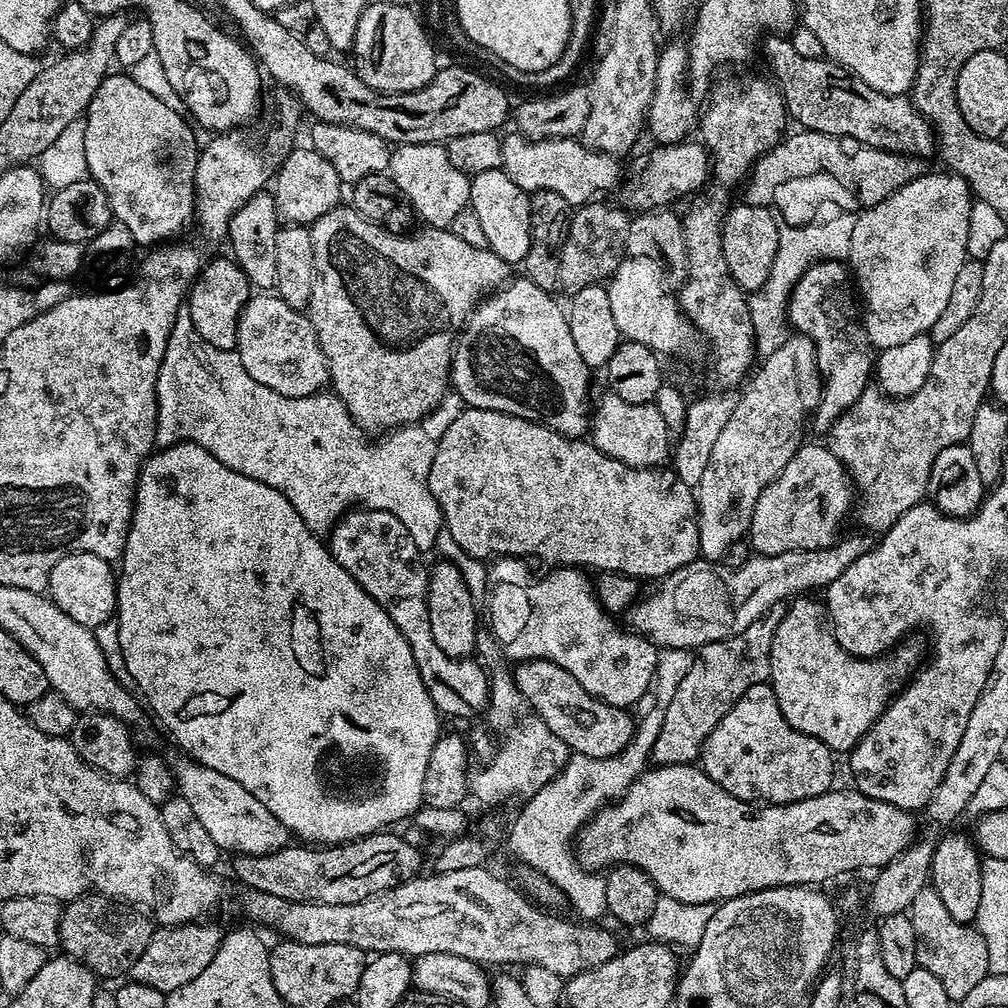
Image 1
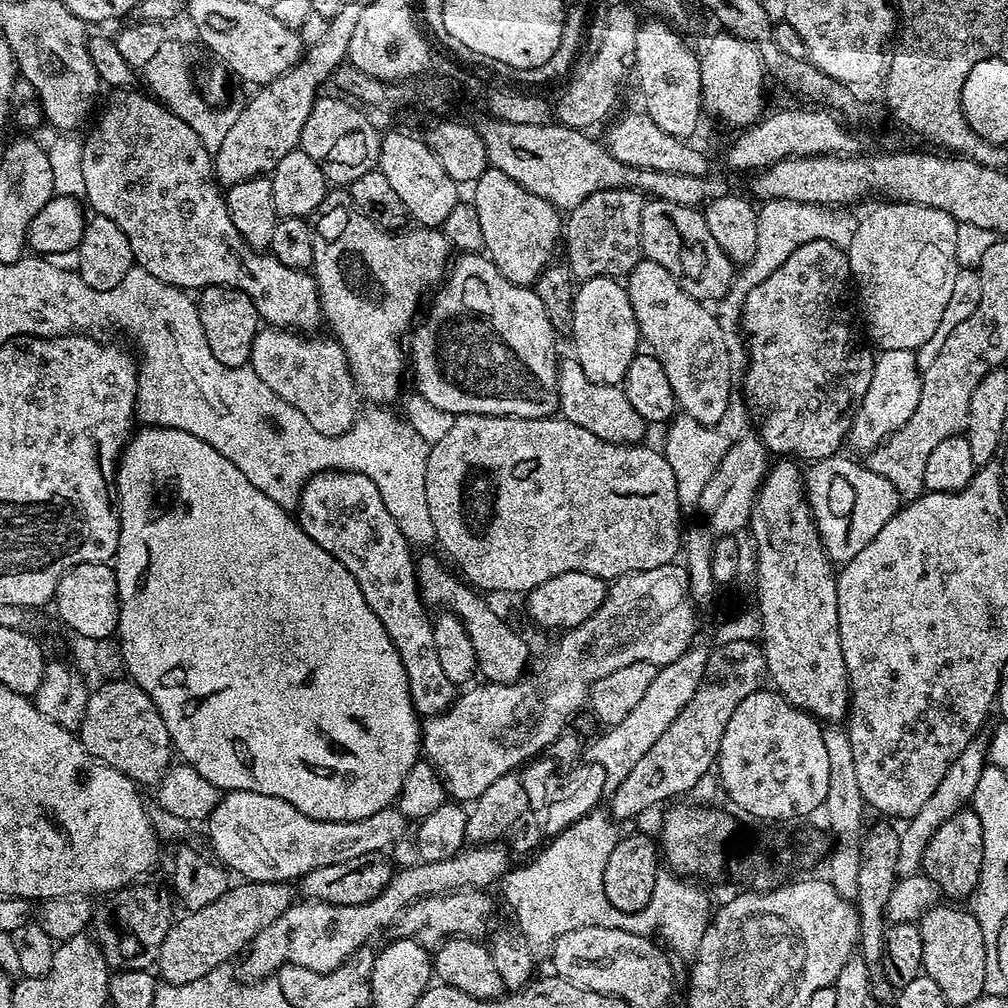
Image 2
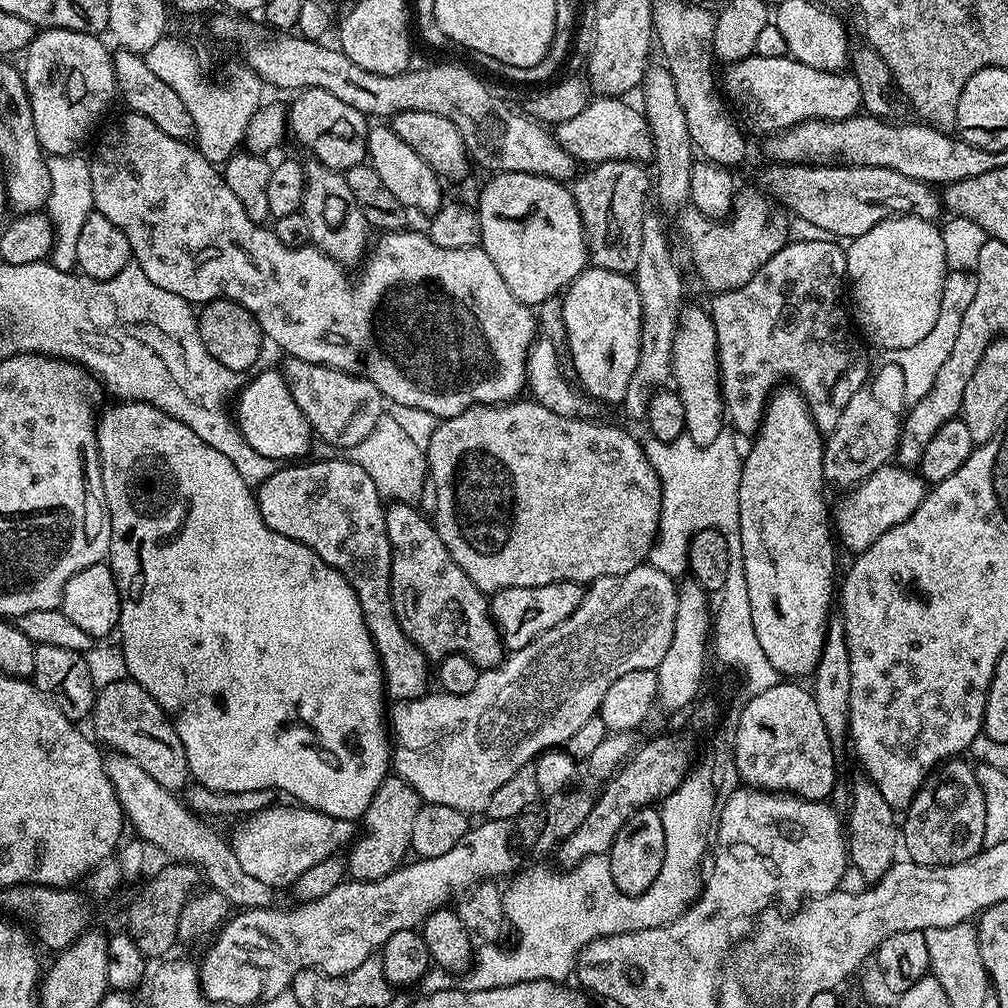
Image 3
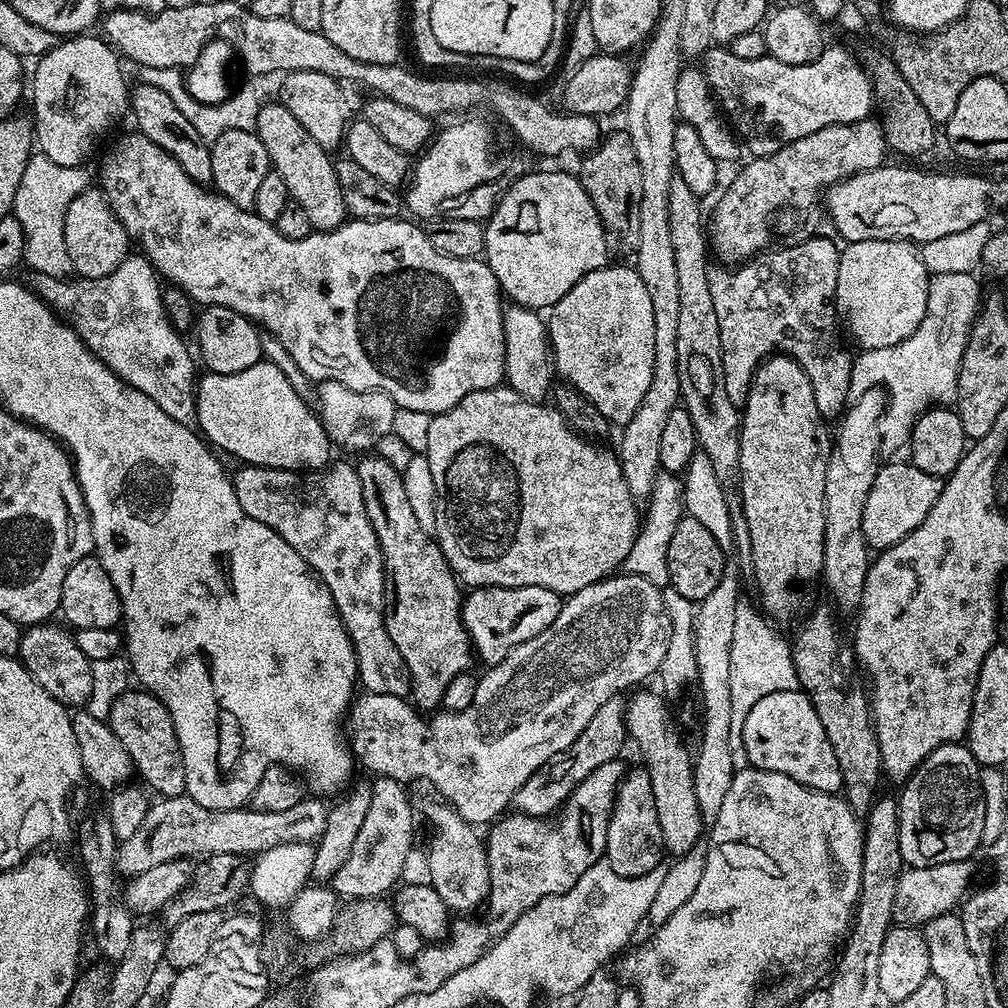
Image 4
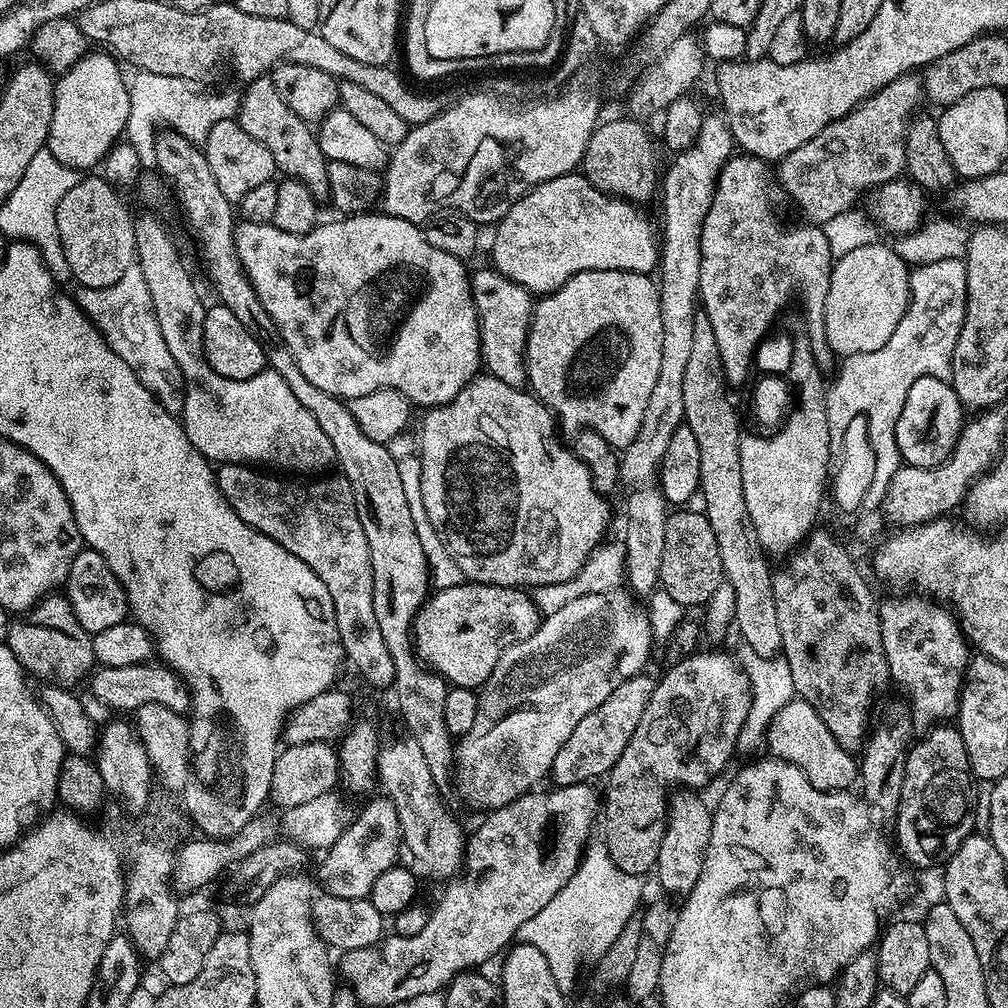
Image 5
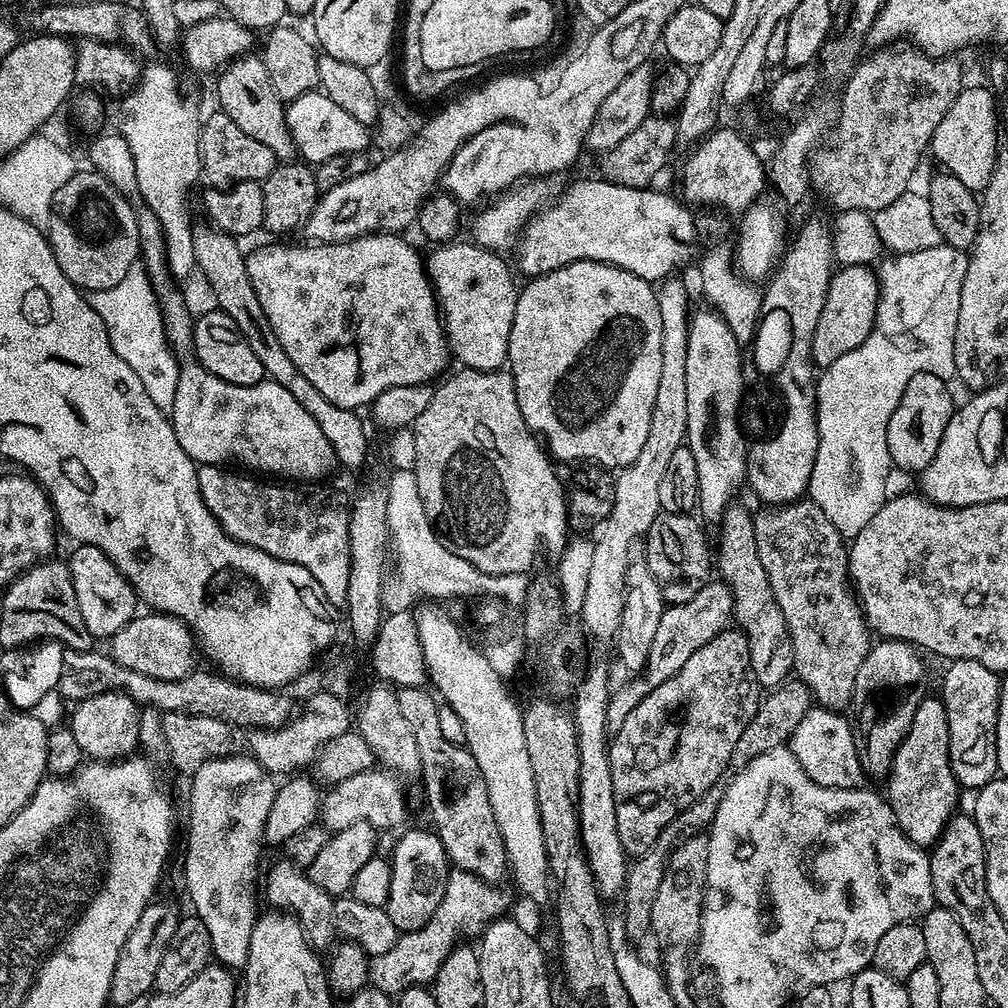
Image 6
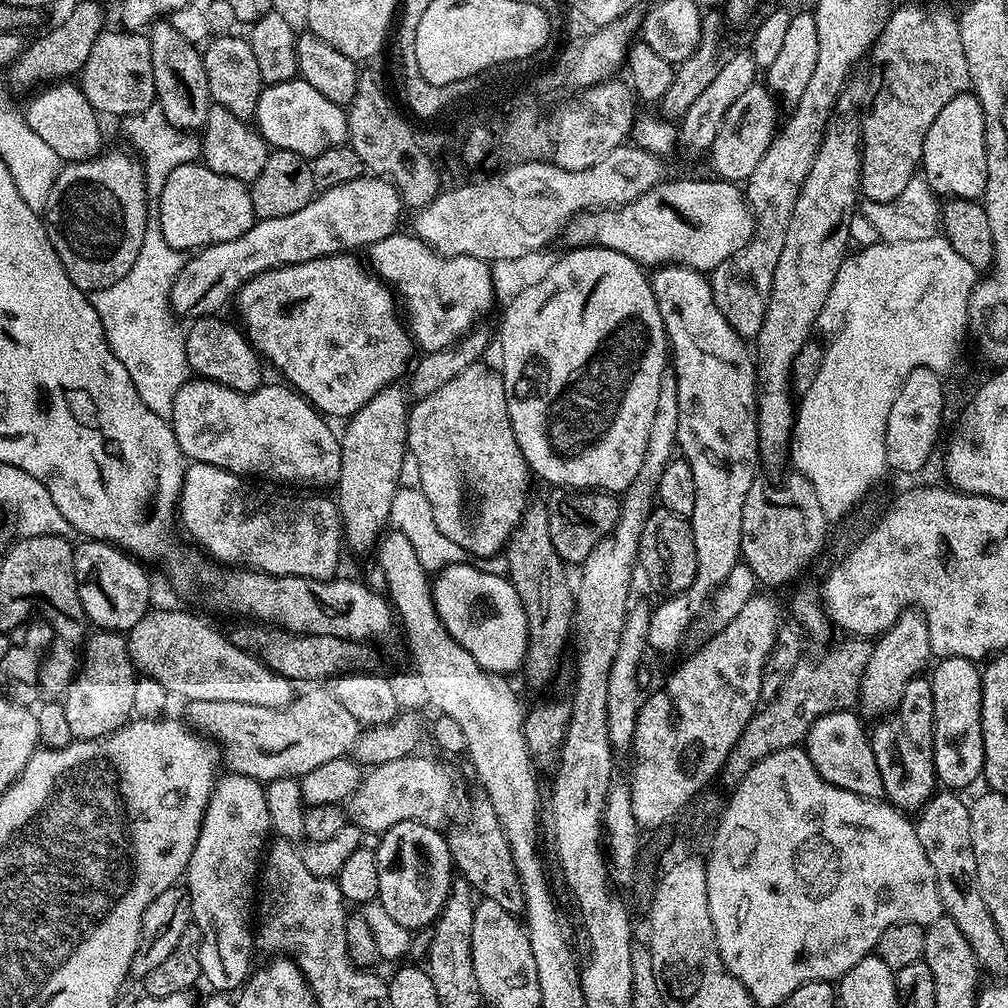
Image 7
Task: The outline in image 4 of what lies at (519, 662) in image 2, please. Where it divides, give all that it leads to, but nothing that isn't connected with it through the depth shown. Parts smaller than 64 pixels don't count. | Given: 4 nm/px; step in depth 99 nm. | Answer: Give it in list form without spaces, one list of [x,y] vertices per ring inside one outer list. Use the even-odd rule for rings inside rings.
[[[364,454],[357,460],[360,461],[355,461],[354,467],[358,482],[362,482],[362,502],[366,506],[370,526],[374,526],[374,534],[378,534],[378,546],[382,550],[386,634],[390,634],[390,642],[398,646],[398,654],[402,654],[402,662],[406,662],[406,670],[410,674],[411,703],[420,710],[435,709],[435,704],[444,699],[446,686],[450,686],[458,674],[469,671],[473,667],[472,660],[474,664],[472,639],[468,637],[464,620],[460,617],[462,588],[439,543],[419,526],[413,507],[406,498],[401,469],[386,462],[379,454]]]

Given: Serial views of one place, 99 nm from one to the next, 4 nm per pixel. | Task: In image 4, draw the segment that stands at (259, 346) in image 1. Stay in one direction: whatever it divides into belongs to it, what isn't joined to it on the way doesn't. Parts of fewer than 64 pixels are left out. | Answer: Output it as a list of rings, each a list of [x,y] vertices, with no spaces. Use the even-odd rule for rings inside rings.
[[[333,380],[319,381],[314,392],[314,404],[333,445],[337,449],[345,448],[348,452],[356,452],[355,454],[375,449],[381,438],[391,433],[397,409],[385,392],[350,390],[350,386],[342,386],[342,382]]]

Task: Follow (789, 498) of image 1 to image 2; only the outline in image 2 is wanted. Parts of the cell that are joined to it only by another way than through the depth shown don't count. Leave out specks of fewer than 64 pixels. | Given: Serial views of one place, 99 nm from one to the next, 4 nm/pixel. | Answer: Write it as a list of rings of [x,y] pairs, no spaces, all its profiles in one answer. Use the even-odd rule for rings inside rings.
[[[837,454],[830,458],[811,461],[803,473],[804,490],[808,505],[812,508],[812,517],[816,520],[816,529],[820,535],[820,541],[824,547],[824,552],[832,561],[833,565],[843,566],[849,564],[854,558],[854,554],[859,554],[861,550],[866,550],[870,542],[890,522],[894,513],[900,511],[902,507],[902,497],[900,492],[882,474],[868,468],[867,463],[860,464],[851,455]]]

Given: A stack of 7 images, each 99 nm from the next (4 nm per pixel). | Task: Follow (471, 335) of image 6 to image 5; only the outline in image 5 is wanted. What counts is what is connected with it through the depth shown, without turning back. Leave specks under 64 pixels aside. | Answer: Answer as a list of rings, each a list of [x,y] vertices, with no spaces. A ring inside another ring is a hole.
[[[495,267],[480,268],[470,276],[470,291],[476,304],[476,318],[480,321],[480,358],[487,375],[498,378],[515,388],[528,384],[528,365],[524,363],[524,351],[528,345],[528,330],[532,326],[533,293],[527,292],[518,282],[503,276]]]

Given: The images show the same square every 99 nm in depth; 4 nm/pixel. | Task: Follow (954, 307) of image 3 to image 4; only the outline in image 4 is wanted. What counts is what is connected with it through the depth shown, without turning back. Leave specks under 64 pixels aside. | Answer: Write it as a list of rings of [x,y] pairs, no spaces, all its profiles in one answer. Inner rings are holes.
[[[970,273],[958,274],[936,274],[929,279],[928,282],[928,297],[926,298],[926,314],[922,318],[922,322],[918,326],[918,330],[914,330],[914,334],[910,334],[910,338],[906,338],[902,342],[898,342],[894,346],[886,346],[885,348],[870,348],[861,351],[859,355],[852,361],[852,377],[850,378],[850,390],[848,391],[849,397],[855,398],[866,394],[868,388],[883,388],[886,393],[886,407],[884,409],[884,418],[882,427],[880,429],[880,451],[881,453],[888,454],[888,452],[896,452],[900,447],[907,445],[912,438],[912,427],[916,424],[916,419],[922,413],[927,412],[933,406],[948,406],[956,399],[956,387],[958,386],[958,370],[962,362],[962,354],[966,350],[966,342],[968,335],[972,332],[972,323],[982,307],[982,295],[980,296],[980,284],[976,281],[977,277]]]

